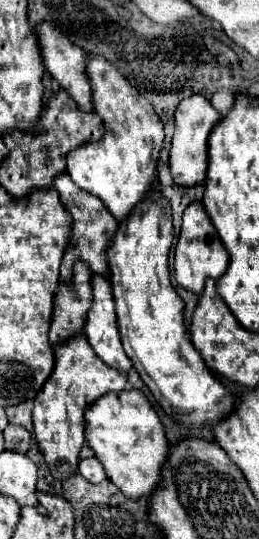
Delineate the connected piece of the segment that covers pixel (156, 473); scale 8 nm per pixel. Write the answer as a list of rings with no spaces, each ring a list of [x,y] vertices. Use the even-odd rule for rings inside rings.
[[[141,390],[109,392],[85,408],[85,442],[101,460],[107,480],[127,498],[147,498],[161,478],[161,466],[169,452],[159,414]]]

